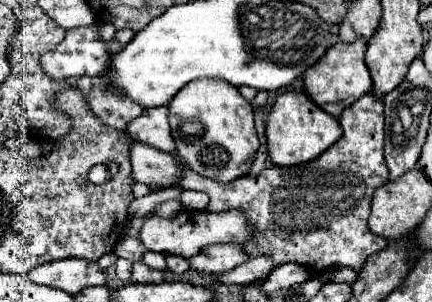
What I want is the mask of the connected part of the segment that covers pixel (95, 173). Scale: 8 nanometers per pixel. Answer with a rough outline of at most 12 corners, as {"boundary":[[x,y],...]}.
{"boundary":[[94,166],[88,174],[90,182],[100,185],[108,180],[108,169]]}

